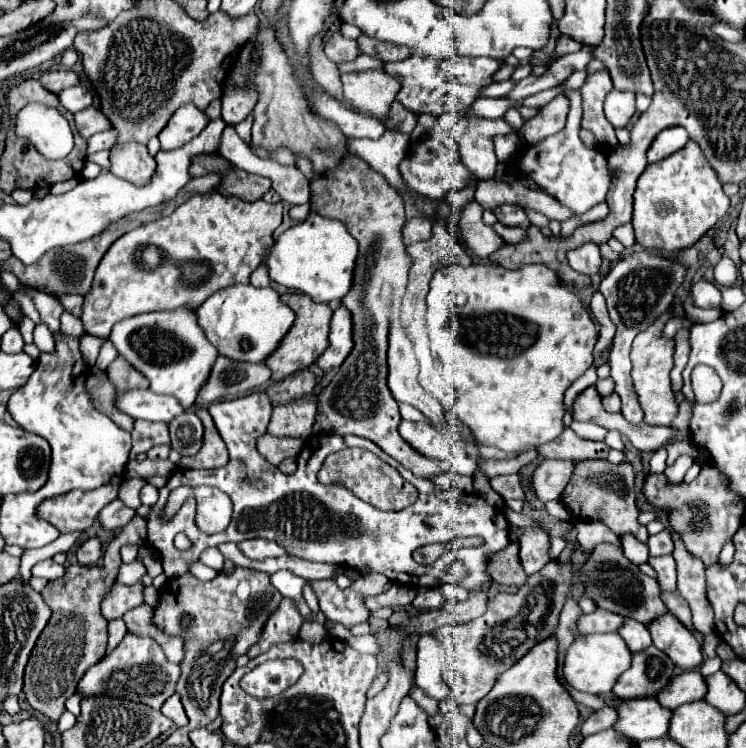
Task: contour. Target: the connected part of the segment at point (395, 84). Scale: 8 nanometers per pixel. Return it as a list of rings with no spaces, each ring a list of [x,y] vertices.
[[[366,70],[366,72],[348,72],[342,74],[344,98],[364,114],[370,114],[378,120],[388,116],[388,108],[394,102],[398,90],[402,88],[398,78],[392,78],[384,70]]]

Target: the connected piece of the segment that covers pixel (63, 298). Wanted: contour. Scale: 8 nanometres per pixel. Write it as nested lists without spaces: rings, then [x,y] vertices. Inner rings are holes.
[[[54,294],[60,304],[68,310],[76,310],[76,314],[80,314],[80,304],[82,304],[82,298],[80,296],[74,296],[74,294]]]

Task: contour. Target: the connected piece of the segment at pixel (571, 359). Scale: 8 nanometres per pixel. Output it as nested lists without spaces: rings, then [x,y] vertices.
[[[494,262],[488,264],[470,264],[470,266],[460,266],[460,264],[452,264],[452,266],[444,266],[440,268],[432,282],[430,282],[430,292],[426,298],[428,304],[428,334],[430,334],[430,350],[436,362],[436,370],[434,370],[434,398],[442,404],[442,408],[446,412],[454,412],[456,418],[470,428],[470,432],[474,434],[478,444],[484,446],[496,446],[504,452],[526,452],[530,448],[538,448],[544,442],[550,442],[554,438],[558,438],[564,430],[564,392],[570,388],[570,384],[580,378],[590,366],[592,366],[592,350],[594,344],[598,342],[598,332],[596,332],[596,324],[592,322],[588,310],[584,308],[584,304],[580,302],[580,298],[560,282],[560,278],[556,276],[554,270],[546,268],[544,264],[524,264],[516,270],[506,270]]]

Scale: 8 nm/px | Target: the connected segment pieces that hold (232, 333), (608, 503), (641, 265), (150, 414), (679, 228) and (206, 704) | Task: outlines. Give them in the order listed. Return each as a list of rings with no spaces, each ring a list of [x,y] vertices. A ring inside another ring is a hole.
[[[234,284],[212,294],[196,310],[198,322],[206,332],[206,338],[214,344],[218,354],[238,362],[264,362],[292,328],[296,314],[280,300],[276,290],[254,288],[252,284]]]
[[[588,460],[576,464],[576,474],[572,476],[572,482],[564,488],[562,504],[572,512],[574,520],[600,520],[614,534],[636,534],[641,542],[647,544],[649,532],[646,526],[638,522],[638,506],[634,492],[624,492],[624,472],[632,472],[632,466],[628,462],[622,462],[618,466],[610,464],[608,460]]]
[[[642,250],[622,258],[600,282],[600,292],[606,298],[610,320],[616,324],[614,348],[610,352],[612,378],[616,382],[616,392],[620,394],[622,416],[632,424],[640,424],[644,418],[638,396],[632,386],[632,378],[630,378],[632,340],[636,338],[636,334],[646,330],[646,326],[650,326],[664,310],[668,310],[670,302],[676,296],[678,286],[684,282],[684,276],[686,276],[686,266],[680,264],[678,260]]]
[[[148,388],[118,394],[116,406],[132,418],[144,418],[152,422],[170,422],[174,416],[184,412],[184,408],[174,396],[156,394]]]
[[[688,140],[688,144],[672,154],[672,158],[648,164],[644,174],[638,178],[632,218],[636,242],[644,248],[666,252],[682,250],[698,242],[700,236],[706,234],[728,212],[728,206],[730,198],[724,194],[716,174],[712,174],[704,154],[700,154],[700,146]]]
[[[240,566],[230,576],[218,574],[210,582],[202,582],[192,574],[170,578],[158,592],[160,592],[158,594],[160,598],[158,598],[158,606],[154,608],[152,624],[158,626],[158,630],[162,630],[164,634],[180,636],[184,640],[184,658],[180,662],[182,674],[176,684],[176,692],[182,696],[186,716],[190,718],[186,726],[186,732],[188,732],[192,728],[202,728],[210,724],[218,716],[222,686],[236,668],[234,660],[246,654],[246,650],[260,638],[264,622],[278,608],[282,594],[270,584],[270,574],[250,570],[250,568],[240,568]]]

